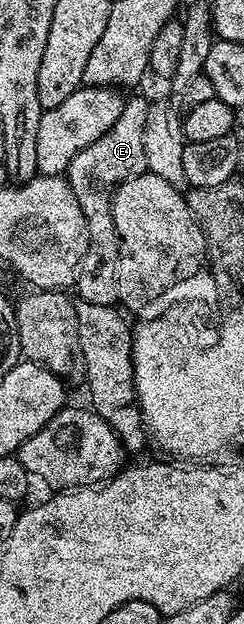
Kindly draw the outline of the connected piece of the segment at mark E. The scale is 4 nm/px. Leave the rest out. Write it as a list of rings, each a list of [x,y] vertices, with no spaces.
[[[129,95],[125,99],[124,109],[118,122],[114,122],[114,126],[110,126],[110,130],[106,130],[106,134],[102,134],[98,142],[90,142],[86,150],[77,154],[74,162],[70,162],[66,173],[68,184],[74,190],[78,204],[82,206],[82,214],[86,214],[88,231],[86,254],[82,258],[80,267],[76,269],[74,292],[79,299],[94,302],[98,306],[113,306],[120,299],[116,285],[120,239],[112,217],[112,201],[108,198],[100,200],[100,188],[115,189],[116,185],[124,180],[129,180],[132,176],[141,176],[143,172],[148,171],[145,131],[149,103],[149,97]]]

